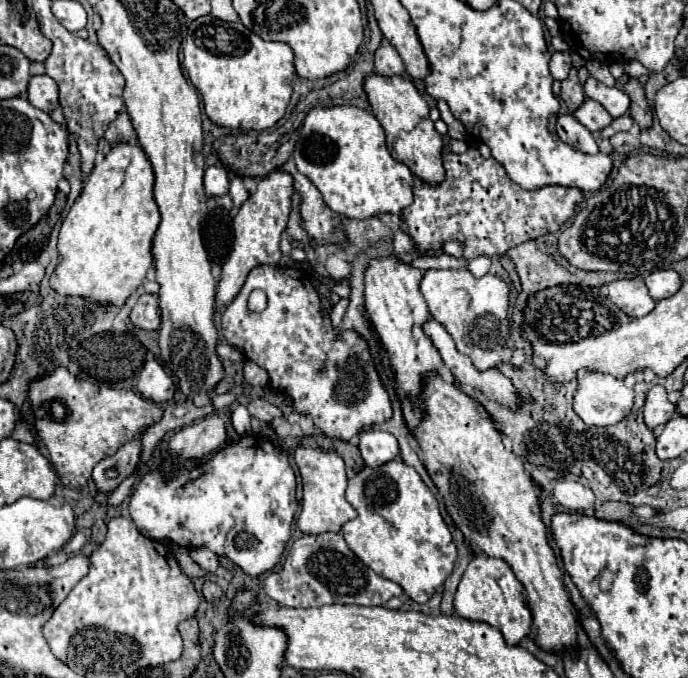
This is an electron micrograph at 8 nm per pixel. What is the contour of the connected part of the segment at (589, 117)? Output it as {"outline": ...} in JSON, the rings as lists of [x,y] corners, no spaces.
{"outline":[[[585,99],[585,103],[575,111],[575,117],[589,131],[603,131],[613,121],[613,117],[597,101],[591,101],[591,99]]]}

